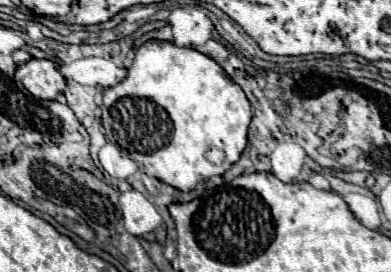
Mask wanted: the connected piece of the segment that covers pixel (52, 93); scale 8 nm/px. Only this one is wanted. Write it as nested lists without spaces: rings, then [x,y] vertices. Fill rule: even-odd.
[[[28,60],[26,64],[18,66],[16,80],[20,80],[32,96],[42,100],[56,100],[56,96],[66,88],[64,76],[50,60]]]

